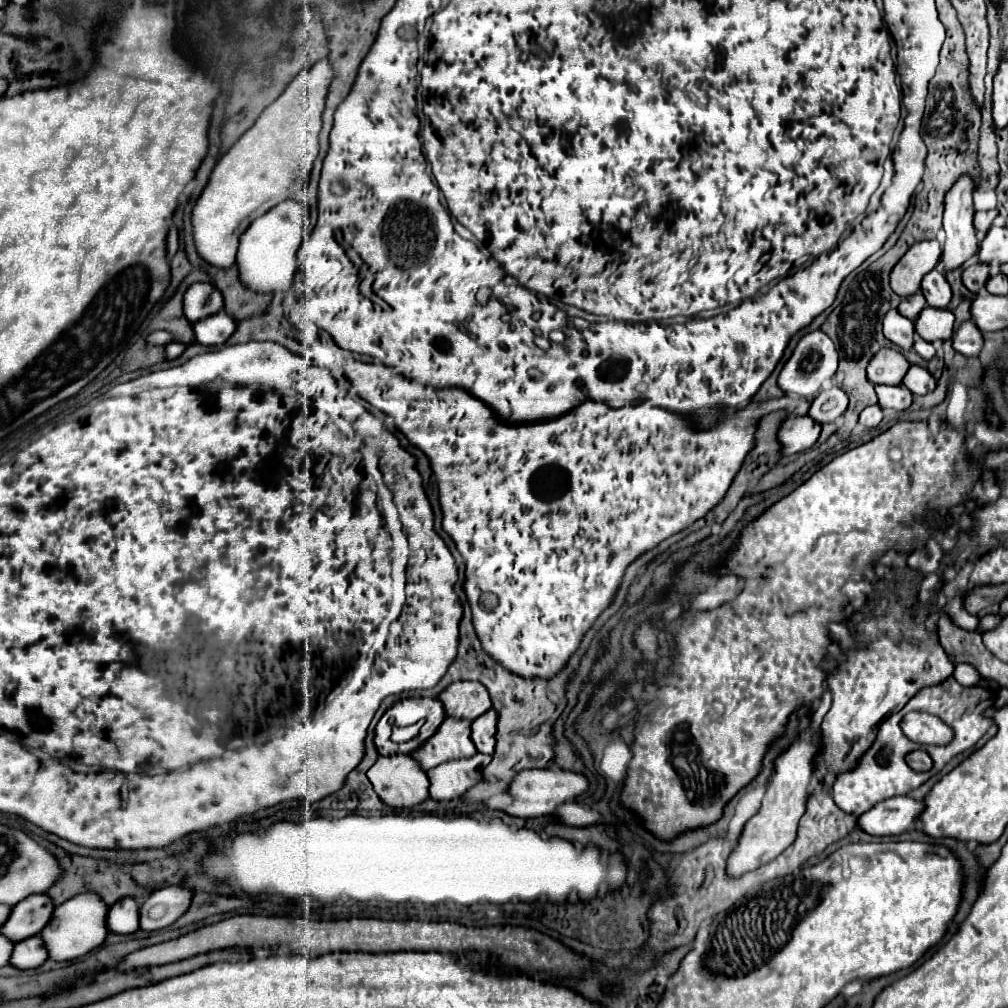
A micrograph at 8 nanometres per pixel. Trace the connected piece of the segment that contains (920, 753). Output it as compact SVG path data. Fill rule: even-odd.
M916 750L906 756L907 764L915 771L929 771L933 767L933 761L930 755L926 755L923 750Z

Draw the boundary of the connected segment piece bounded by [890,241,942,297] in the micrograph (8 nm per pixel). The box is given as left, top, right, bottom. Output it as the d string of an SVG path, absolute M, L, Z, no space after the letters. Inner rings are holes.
M920 241L912 245L890 273L890 287L900 297L920 291L920 281L930 273L940 259L940 245L936 241Z

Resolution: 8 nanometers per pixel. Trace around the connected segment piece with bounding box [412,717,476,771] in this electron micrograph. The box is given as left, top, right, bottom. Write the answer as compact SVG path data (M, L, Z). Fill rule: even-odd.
M446 717L438 731L424 745L420 745L412 757L424 767L424 771L428 771L444 761L472 757L474 753L476 747L470 739L470 721Z

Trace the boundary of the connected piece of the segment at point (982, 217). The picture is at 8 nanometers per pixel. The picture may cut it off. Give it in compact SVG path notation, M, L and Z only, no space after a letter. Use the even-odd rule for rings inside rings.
M992 209L992 211L976 211L976 215L974 215L974 227L976 227L976 231L980 235L984 235L990 229L990 225L992 225L996 215L998 215L996 209Z

